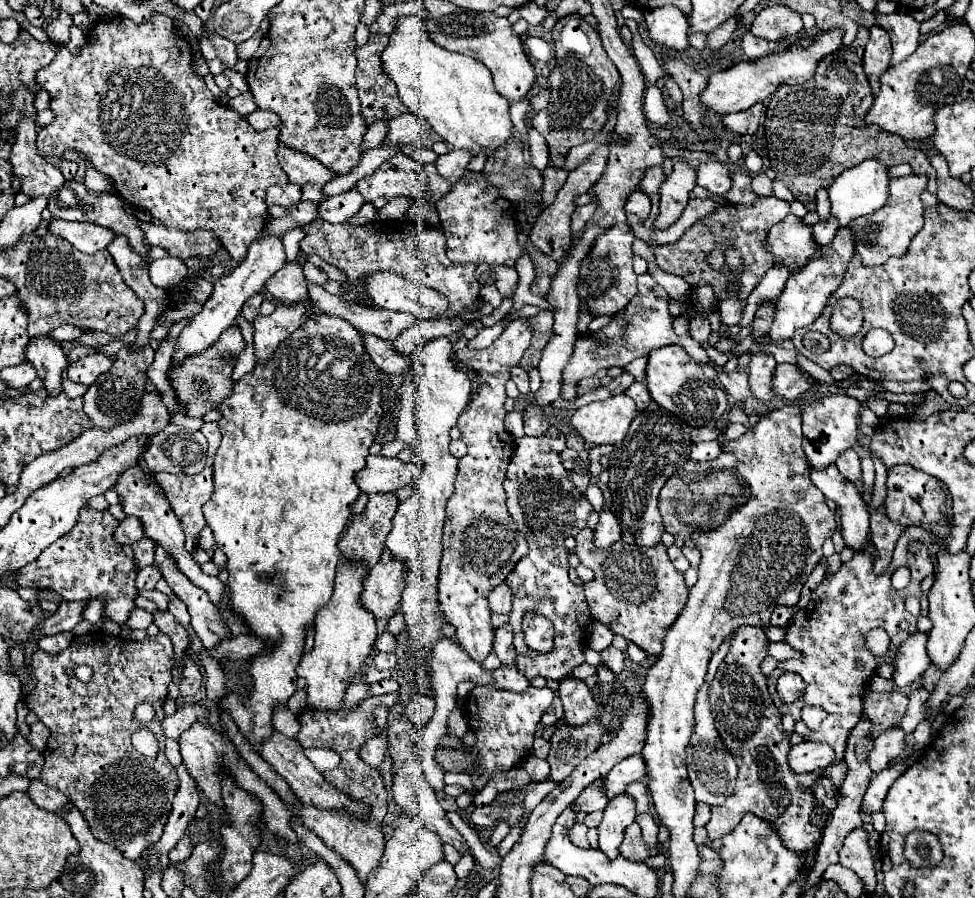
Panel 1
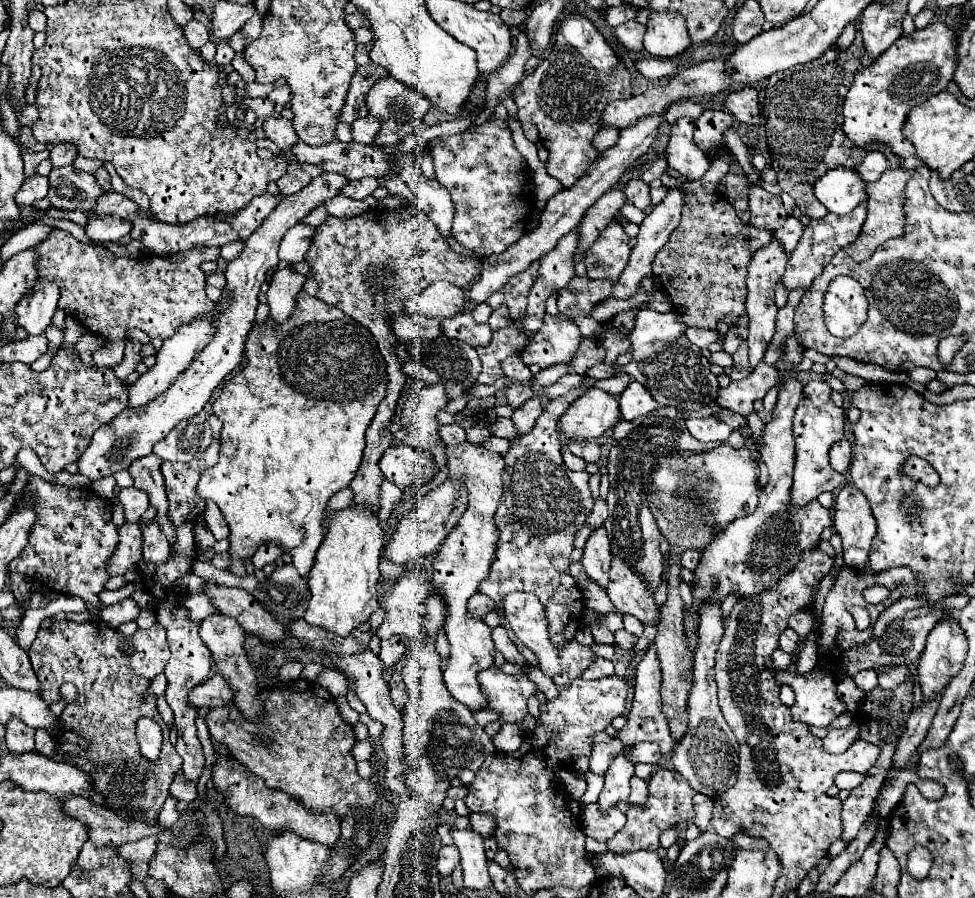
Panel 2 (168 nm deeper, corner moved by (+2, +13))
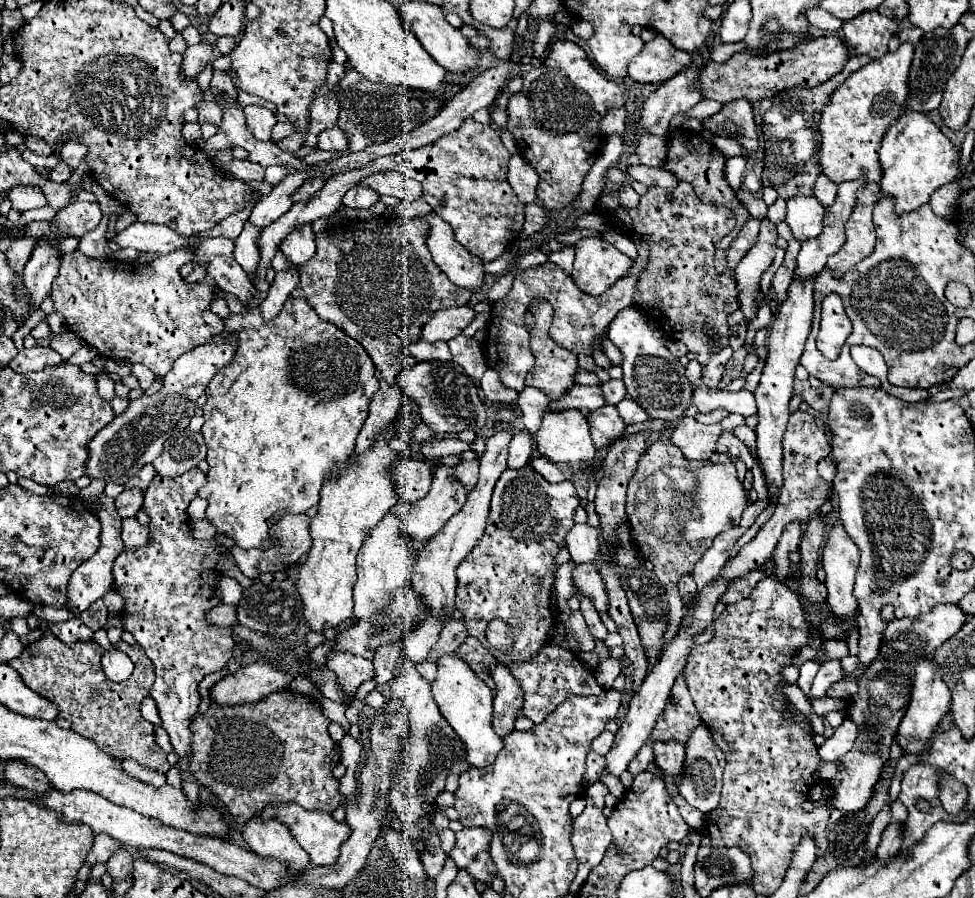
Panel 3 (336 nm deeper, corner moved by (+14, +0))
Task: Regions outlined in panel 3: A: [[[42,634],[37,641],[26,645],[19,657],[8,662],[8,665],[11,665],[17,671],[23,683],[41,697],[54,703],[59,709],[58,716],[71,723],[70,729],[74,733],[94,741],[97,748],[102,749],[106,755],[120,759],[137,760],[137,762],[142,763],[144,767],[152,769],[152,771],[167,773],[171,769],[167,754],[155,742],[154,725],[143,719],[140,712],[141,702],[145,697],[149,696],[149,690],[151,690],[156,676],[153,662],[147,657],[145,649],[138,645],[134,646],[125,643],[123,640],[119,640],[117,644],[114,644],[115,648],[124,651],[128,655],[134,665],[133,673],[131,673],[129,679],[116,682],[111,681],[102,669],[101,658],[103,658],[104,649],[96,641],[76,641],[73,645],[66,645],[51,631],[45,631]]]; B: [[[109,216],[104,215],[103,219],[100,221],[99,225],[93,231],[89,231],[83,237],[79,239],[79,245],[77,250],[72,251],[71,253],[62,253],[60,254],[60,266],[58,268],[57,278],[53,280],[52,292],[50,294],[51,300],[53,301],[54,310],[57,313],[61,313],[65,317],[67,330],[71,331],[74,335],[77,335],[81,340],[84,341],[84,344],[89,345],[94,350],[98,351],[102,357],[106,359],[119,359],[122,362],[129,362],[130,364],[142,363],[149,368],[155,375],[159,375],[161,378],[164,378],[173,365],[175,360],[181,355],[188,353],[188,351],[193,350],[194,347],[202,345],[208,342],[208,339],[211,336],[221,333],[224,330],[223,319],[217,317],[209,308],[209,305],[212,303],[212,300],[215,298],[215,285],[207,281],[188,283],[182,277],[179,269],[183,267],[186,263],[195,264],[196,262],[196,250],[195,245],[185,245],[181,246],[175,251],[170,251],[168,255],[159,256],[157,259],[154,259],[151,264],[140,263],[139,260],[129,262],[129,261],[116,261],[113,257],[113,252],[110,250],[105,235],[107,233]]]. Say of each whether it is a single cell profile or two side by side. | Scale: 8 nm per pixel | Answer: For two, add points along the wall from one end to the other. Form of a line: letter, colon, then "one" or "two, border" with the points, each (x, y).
A: one
B: two, border (77, 250), (87, 256), (113, 259)

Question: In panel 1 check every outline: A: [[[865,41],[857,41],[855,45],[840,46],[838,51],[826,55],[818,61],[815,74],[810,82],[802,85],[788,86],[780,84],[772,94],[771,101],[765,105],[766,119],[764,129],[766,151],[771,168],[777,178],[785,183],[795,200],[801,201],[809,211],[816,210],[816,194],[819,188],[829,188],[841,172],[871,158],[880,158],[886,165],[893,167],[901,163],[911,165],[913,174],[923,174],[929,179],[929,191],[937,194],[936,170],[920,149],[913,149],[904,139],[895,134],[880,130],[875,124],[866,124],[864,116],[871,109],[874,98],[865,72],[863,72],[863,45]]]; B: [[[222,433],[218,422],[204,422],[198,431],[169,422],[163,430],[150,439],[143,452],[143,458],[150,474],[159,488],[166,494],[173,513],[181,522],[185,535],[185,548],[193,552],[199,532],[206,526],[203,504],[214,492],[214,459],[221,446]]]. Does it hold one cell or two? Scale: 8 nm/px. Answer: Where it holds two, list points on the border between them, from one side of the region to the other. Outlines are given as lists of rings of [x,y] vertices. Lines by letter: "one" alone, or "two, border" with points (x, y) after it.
A: one
B: two, border (198, 431), (207, 442), (204, 467), (198, 473), (187, 474), (160, 471), (153, 475)

